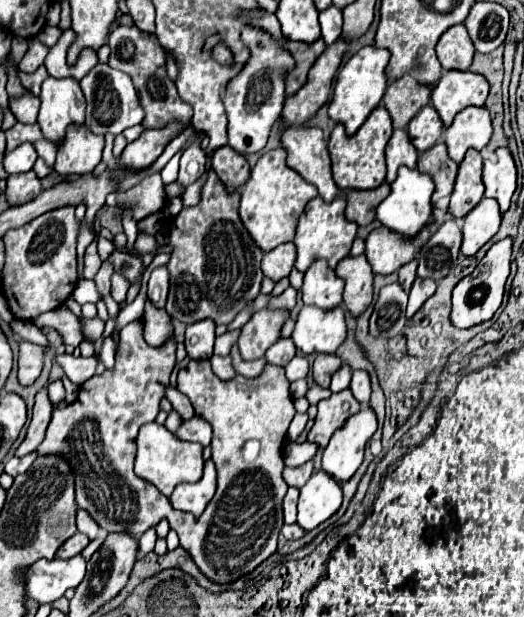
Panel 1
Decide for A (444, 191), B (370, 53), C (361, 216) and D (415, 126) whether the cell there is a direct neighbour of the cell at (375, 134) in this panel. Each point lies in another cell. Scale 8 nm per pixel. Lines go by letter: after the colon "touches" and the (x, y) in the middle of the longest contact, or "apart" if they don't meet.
A: apart
B: touches (361, 124)
C: touches (364, 190)
D: apart

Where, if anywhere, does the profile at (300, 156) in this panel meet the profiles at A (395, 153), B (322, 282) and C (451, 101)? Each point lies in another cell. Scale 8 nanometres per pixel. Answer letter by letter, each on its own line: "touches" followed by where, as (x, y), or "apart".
A: apart
B: apart
C: apart

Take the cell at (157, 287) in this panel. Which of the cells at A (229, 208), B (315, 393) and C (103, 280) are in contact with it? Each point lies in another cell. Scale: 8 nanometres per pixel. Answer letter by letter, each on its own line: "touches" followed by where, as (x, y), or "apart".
A: touches (168, 287)
B: apart
C: apart

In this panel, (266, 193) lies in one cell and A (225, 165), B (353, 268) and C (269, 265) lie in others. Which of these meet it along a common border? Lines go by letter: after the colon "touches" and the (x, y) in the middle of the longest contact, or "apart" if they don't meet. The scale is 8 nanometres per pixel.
A: touches (247, 179)
B: apart
C: touches (278, 245)

